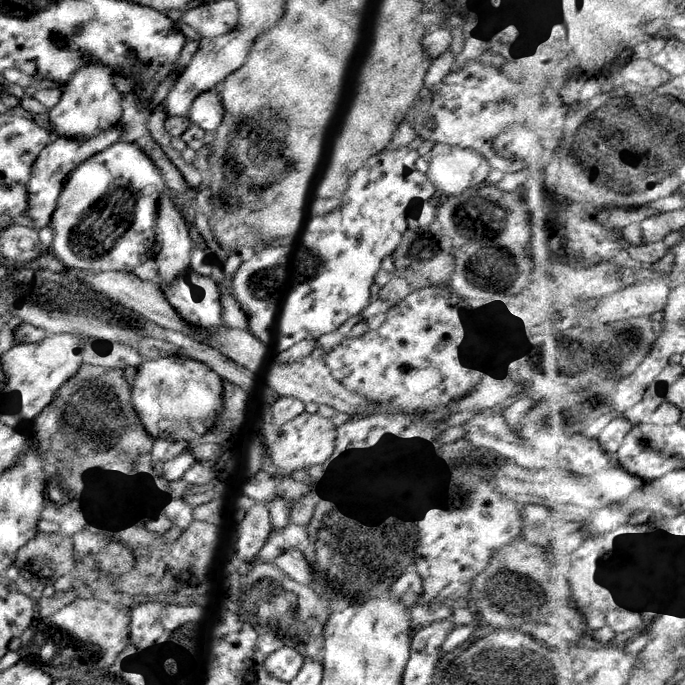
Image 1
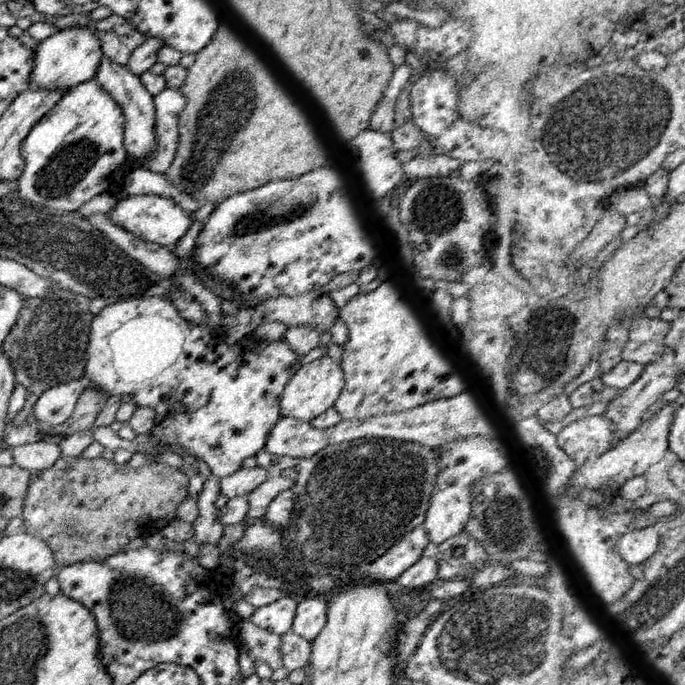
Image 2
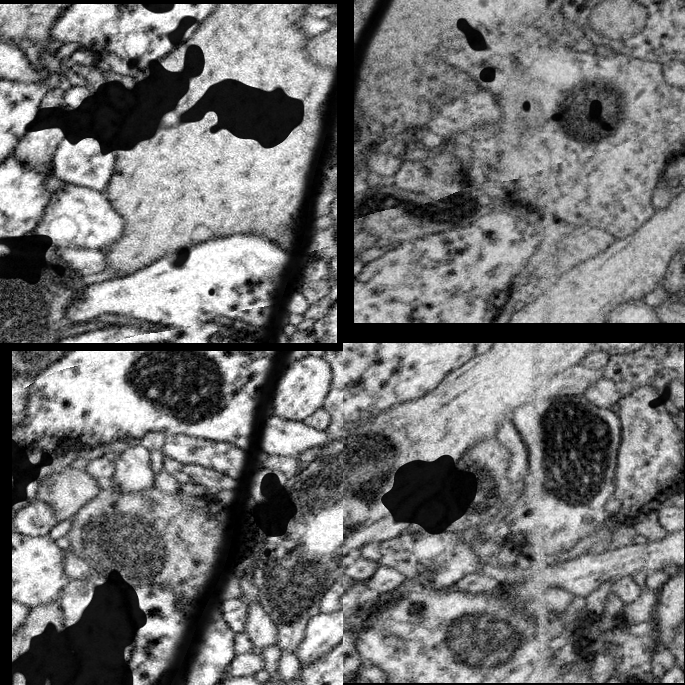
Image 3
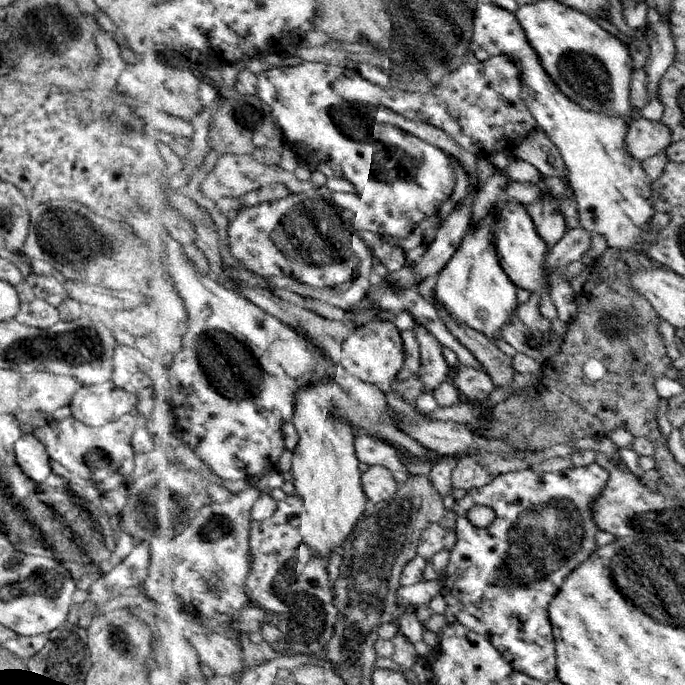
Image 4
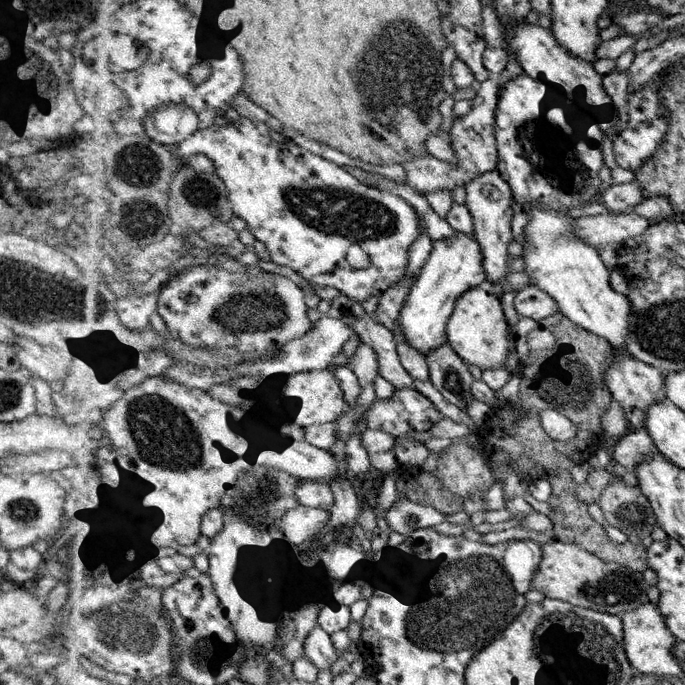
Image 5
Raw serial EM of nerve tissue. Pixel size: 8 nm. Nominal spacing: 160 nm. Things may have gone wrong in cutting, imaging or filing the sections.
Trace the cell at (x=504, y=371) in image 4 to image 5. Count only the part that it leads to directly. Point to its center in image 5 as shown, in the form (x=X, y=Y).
(x=350, y=313)

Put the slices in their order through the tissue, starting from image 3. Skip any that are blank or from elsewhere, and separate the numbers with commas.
3, 2, 1, 5, 4

